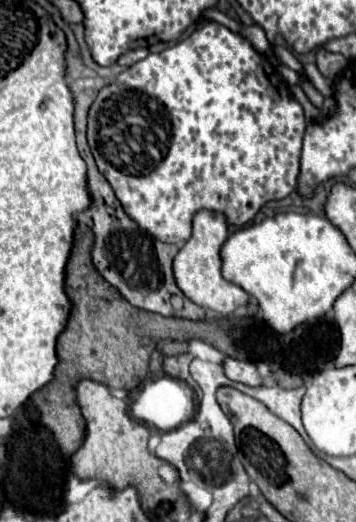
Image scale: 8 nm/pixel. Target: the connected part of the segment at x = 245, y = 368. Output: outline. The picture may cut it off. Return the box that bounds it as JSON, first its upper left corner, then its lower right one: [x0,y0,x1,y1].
[223,358,263,388]

